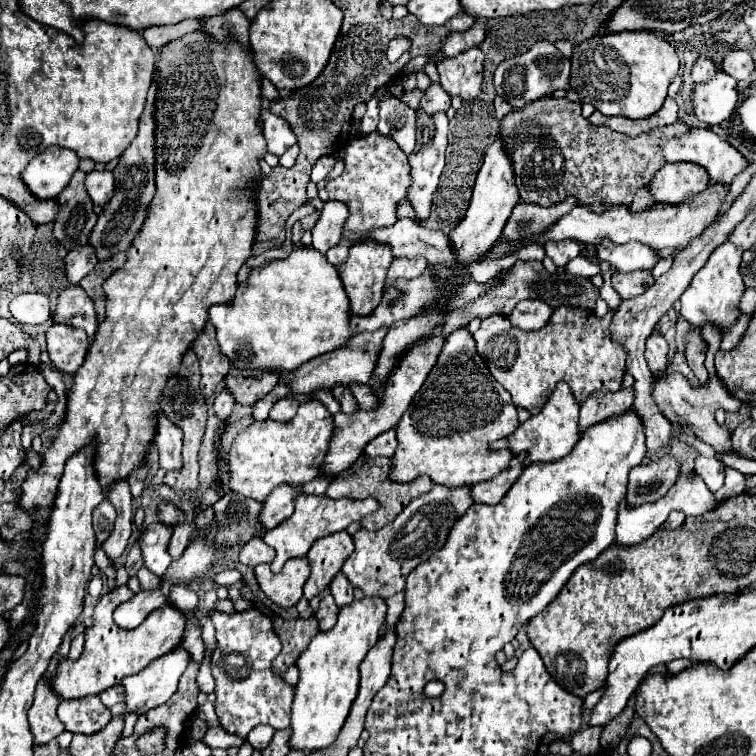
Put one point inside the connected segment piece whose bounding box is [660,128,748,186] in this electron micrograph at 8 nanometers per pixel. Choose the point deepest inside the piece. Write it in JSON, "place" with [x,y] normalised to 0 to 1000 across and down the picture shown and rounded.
{"place":[929,194]}

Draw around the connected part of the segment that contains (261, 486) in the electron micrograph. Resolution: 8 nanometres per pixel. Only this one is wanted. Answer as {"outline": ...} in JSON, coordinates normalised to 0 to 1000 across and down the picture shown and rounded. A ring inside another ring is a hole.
{"outline":[[[418,529],[399,532],[394,548],[384,558],[373,561],[362,556],[349,556],[331,561],[310,579],[299,603],[302,646],[323,659],[349,664],[357,648],[370,640],[399,643],[402,638],[418,632],[421,619],[434,598],[439,566],[439,550]]]}

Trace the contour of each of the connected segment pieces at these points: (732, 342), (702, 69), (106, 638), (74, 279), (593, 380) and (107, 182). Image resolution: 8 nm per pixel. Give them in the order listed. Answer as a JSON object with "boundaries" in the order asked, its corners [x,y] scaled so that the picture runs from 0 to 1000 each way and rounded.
{"boundaries":[[[[981,415],[975,427],[956,443],[952,454],[952,463],[963,464],[971,460],[980,450],[984,439],[987,439],[991,425],[992,421],[987,415]]],[[[926,74],[915,87],[915,106],[929,108],[929,106],[942,103],[942,101],[944,101],[944,82],[939,77]]],[[[159,775],[156,780],[143,783],[140,788],[135,788],[130,794],[130,799],[124,804],[124,825],[122,825],[122,831],[114,833],[114,852],[111,852],[108,868],[103,873],[82,870],[82,876],[77,876],[77,884],[66,899],[66,910],[82,926],[98,926],[98,923],[132,918],[140,910],[159,905],[159,899],[164,894],[190,886],[201,873],[228,862],[228,857],[233,857],[238,852],[243,828],[246,828],[246,817],[235,804],[228,804],[228,802],[209,804],[190,820],[190,825],[185,825],[177,833],[153,831],[153,825],[148,820],[148,810],[156,799],[172,794],[175,788],[177,788],[177,783],[169,775]]],[[[114,323],[108,328],[98,328],[87,336],[85,341],[85,357],[87,357],[87,368],[95,376],[103,376],[116,360],[122,360],[122,354],[127,352],[127,339],[122,333],[122,328]]],[[[741,405],[714,437],[696,439],[680,434],[669,418],[653,415],[638,423],[635,437],[630,437],[624,444],[630,450],[630,463],[640,474],[648,495],[677,521],[683,540],[712,548],[738,505],[749,505],[757,513],[765,534],[772,534],[772,529],[788,516],[820,516],[828,489],[828,471],[825,460],[820,460],[820,455],[804,444],[807,426],[810,413],[791,421],[786,413],[770,407]]],[[[124,225],[114,233],[111,246],[114,246],[114,254],[122,262],[122,267],[130,272],[138,272],[151,257],[151,230],[143,225],[135,225],[135,228]]]]}

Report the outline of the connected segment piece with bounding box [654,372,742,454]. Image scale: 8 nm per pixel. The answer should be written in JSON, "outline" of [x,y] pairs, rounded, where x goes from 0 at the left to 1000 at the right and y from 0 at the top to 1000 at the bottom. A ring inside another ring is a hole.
{"outline":[[[897,492],[881,495],[881,497],[876,497],[876,503],[868,503],[865,505],[865,529],[873,537],[873,542],[878,545],[878,550],[892,563],[907,563],[907,566],[913,566],[929,585],[939,587],[952,601],[968,598],[966,569],[958,561],[950,561],[947,553],[944,553],[944,548],[947,548],[947,542],[952,541],[978,541],[981,532],[974,529],[958,513],[958,508],[947,497],[939,497],[939,503],[937,503],[934,511],[915,513],[902,495],[897,495]]]}

